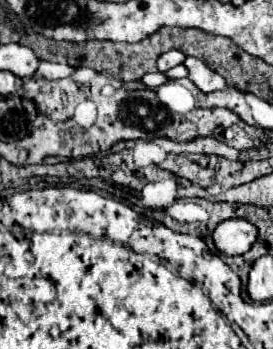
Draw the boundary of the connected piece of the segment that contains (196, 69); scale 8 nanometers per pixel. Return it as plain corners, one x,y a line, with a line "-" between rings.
187,56
187,60
183,62
189,68
189,80
201,90
201,92
215,92
215,90
223,90
227,84
223,80
223,76
219,76
217,72
209,70
199,58

